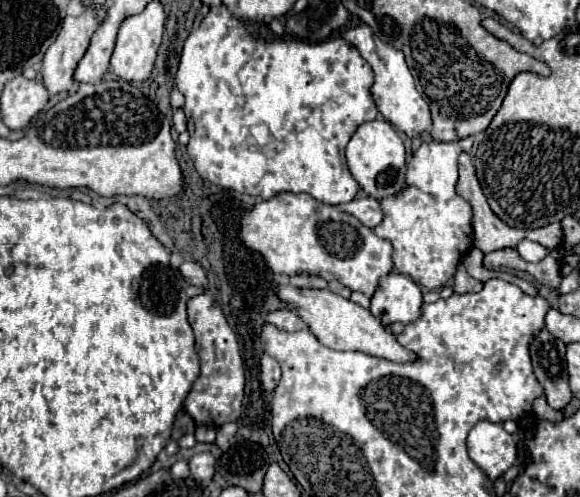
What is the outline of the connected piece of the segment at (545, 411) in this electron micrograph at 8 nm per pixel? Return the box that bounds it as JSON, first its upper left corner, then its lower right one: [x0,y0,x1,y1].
[532,395,564,421]

